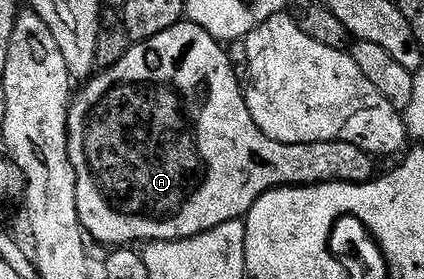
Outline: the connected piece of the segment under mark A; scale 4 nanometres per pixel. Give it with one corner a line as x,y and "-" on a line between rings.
182,19
177,25
168,27
167,30
161,31
154,38
147,41
139,41
131,44
130,50
124,55
124,59
120,59
120,63
116,63
111,69
102,69
95,72
93,76
85,82
86,85
82,90
73,94
70,102
70,114
68,115
68,155
72,167
76,171
76,211
78,218
82,224
85,236
91,242
99,241
102,245
110,245
109,247
130,247
134,241
142,241
141,243
149,243
151,241
179,241
180,239
188,239
200,235
204,231
212,231
212,227
220,227
220,223
228,223
229,221
237,221
245,218
246,213
256,203
256,199
260,199
260,195
264,195
270,189
285,189
288,185
323,185
329,181
343,181
344,183
352,183
353,185
363,185
365,181
371,180
375,176
374,164
375,158
371,154
365,153
360,147
356,147
352,143
344,143
343,141
325,141
324,143
280,143
276,139
272,139
268,135
264,135
264,131
260,131
260,127
256,127
256,123
252,119
252,115
248,111
248,103
246,102
246,94
243,86
238,86
239,74
235,72
232,63
229,62
229,55
224,48
223,42
217,41
212,35
208,35
208,31
204,31
204,27
194,25
189,19

